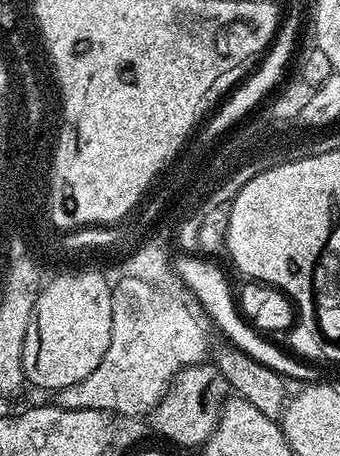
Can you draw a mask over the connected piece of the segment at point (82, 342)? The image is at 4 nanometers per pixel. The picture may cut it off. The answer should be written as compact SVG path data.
M84 269L81 273L64 273L46 284L36 294L36 305L32 308L32 322L26 331L26 343L22 347L22 367L24 379L29 386L55 391L78 383L102 363L106 347L110 347L110 327L112 326L112 285L100 273Z

